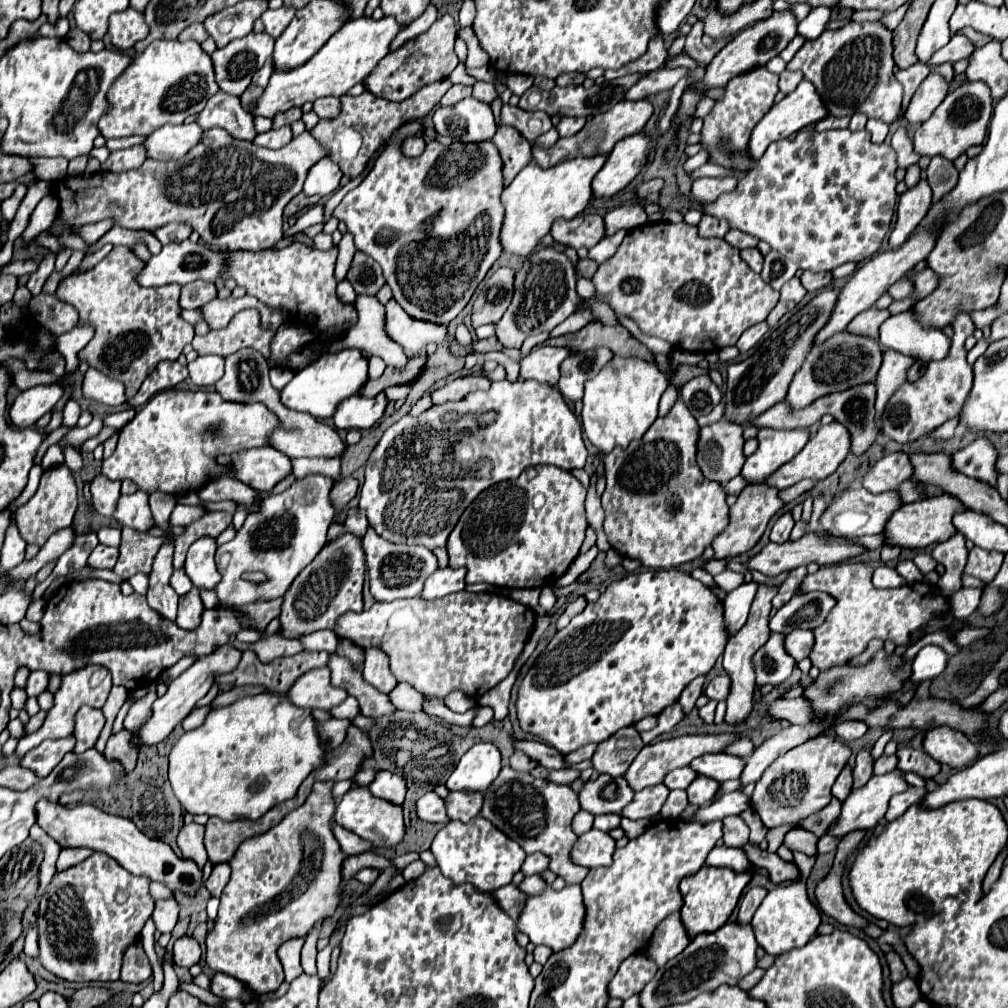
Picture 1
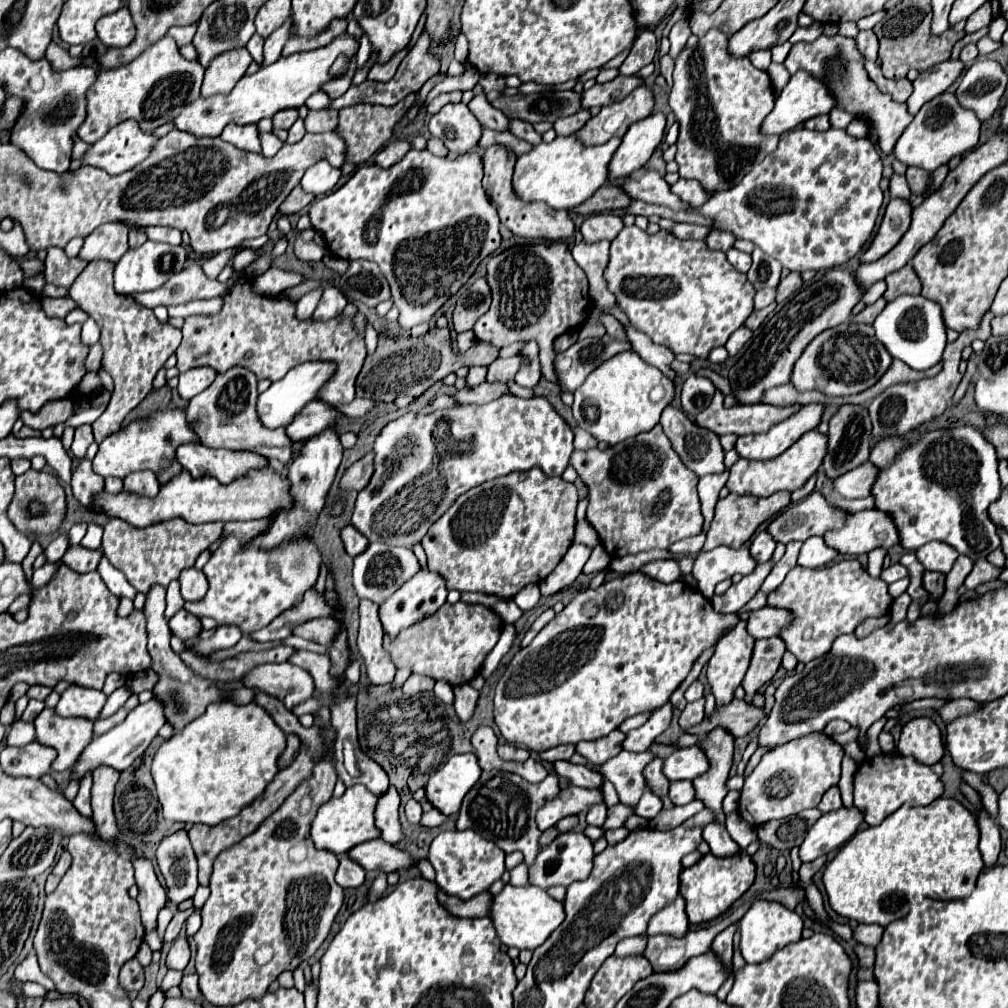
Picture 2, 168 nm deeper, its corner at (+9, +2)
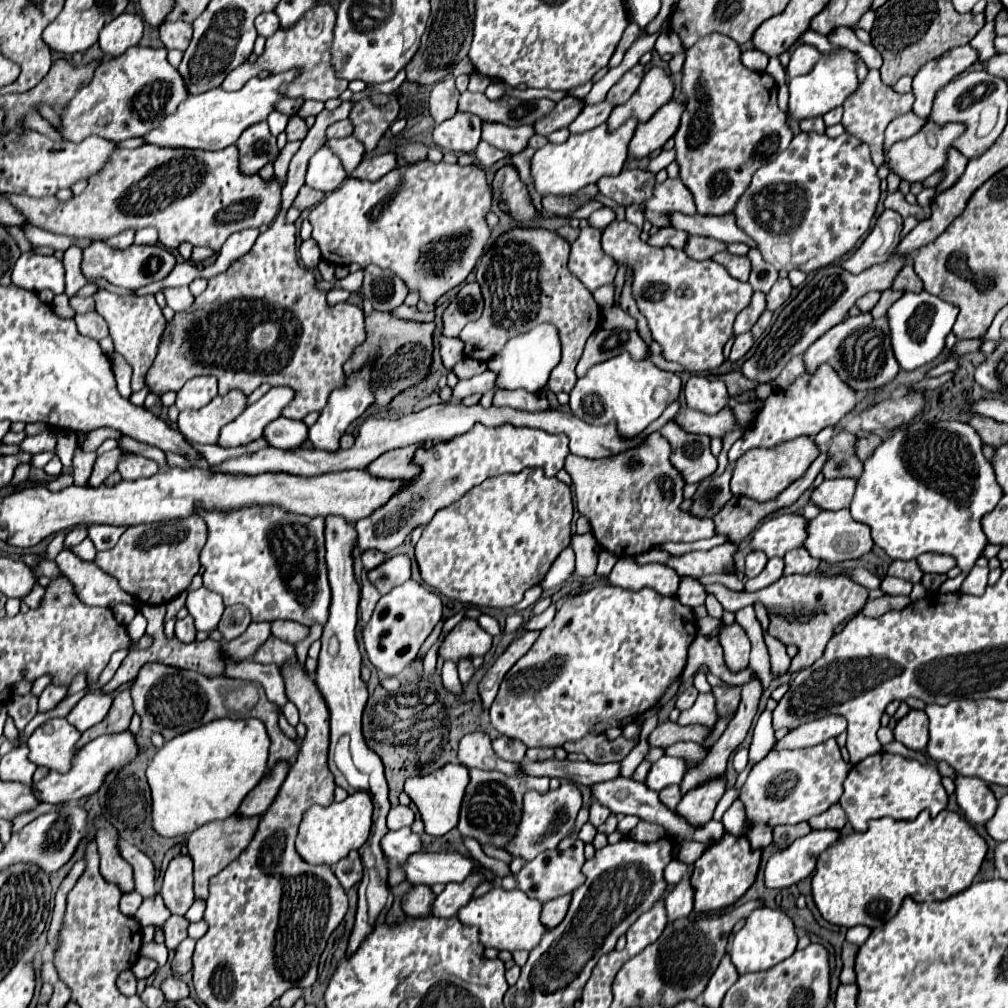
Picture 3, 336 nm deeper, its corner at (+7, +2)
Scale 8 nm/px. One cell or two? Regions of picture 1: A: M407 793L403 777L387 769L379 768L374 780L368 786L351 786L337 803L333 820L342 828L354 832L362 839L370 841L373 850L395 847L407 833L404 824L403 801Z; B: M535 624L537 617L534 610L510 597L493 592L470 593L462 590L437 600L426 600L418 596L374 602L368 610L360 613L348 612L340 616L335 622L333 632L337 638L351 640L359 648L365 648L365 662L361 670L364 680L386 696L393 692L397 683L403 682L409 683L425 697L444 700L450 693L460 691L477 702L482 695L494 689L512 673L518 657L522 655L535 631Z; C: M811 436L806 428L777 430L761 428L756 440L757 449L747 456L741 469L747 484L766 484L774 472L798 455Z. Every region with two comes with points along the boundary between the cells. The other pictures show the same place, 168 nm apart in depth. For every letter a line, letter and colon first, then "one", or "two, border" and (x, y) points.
A: two, border (367, 786), (368, 790), (376, 796), (385, 798), (392, 803), (402, 804)
B: two, border (365, 648), (377, 647), (387, 656), (389, 671), (397, 682)
C: one

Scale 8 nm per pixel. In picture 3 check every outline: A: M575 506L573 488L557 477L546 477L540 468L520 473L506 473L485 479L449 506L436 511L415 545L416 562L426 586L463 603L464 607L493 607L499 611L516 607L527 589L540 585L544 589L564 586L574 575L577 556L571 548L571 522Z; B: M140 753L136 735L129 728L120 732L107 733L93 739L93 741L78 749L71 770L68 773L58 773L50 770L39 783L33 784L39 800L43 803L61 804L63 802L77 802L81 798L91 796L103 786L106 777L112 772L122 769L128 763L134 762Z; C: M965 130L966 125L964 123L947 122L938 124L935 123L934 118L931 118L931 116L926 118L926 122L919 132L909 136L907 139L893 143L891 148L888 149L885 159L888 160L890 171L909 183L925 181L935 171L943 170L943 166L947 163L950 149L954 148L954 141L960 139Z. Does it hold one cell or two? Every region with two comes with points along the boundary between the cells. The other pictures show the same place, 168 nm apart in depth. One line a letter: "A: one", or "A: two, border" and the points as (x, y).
A: two, border (569, 546), (554, 559), (540, 584)
B: one
C: one

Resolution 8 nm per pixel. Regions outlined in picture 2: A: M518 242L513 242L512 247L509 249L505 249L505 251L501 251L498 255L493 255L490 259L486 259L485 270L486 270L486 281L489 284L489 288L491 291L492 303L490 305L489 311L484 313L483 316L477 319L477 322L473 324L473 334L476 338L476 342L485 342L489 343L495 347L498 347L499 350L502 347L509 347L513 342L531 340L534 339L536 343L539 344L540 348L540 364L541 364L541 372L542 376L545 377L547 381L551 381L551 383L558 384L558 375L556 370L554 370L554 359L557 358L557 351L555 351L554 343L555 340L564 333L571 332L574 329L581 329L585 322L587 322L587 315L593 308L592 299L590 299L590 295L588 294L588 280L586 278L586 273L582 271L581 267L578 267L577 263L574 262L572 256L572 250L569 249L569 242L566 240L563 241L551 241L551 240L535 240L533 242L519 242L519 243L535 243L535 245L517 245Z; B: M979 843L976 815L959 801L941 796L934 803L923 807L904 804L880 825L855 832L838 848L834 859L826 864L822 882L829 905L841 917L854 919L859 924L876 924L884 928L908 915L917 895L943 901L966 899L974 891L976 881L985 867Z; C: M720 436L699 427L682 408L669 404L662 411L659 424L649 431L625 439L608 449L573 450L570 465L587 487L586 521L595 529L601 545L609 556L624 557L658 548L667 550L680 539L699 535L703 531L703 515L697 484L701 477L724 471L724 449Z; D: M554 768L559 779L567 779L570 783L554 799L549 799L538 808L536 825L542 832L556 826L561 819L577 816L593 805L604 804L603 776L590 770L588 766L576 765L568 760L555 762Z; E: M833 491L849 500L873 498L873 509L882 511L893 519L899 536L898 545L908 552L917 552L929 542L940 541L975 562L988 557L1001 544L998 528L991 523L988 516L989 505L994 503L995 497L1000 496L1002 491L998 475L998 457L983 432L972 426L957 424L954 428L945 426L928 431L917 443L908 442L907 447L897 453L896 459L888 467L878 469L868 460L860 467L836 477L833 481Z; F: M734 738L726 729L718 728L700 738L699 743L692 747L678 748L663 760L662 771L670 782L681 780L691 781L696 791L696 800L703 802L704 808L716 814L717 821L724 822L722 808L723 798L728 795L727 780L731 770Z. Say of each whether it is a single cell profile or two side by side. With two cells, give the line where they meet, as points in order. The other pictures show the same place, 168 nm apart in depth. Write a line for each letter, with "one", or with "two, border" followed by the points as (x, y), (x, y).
A: one
B: one
C: two, border (659, 423), (676, 455), (700, 477)
D: two, border (570, 783), (585, 788), (601, 790)
E: two, border (878, 469), (878, 473), (870, 486), (870, 496)
F: two, border (698, 744), (698, 747), (707, 757), (708, 769), (690, 780)

